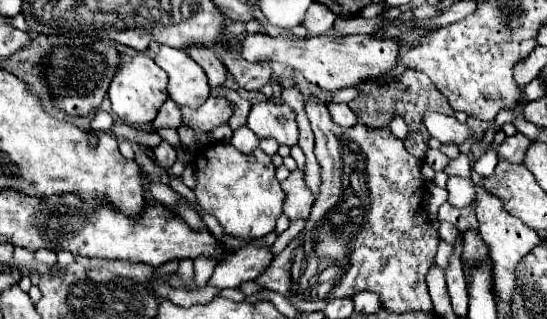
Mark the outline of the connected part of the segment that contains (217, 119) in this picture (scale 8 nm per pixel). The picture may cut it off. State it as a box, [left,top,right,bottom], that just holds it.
[181,98,233,132]

